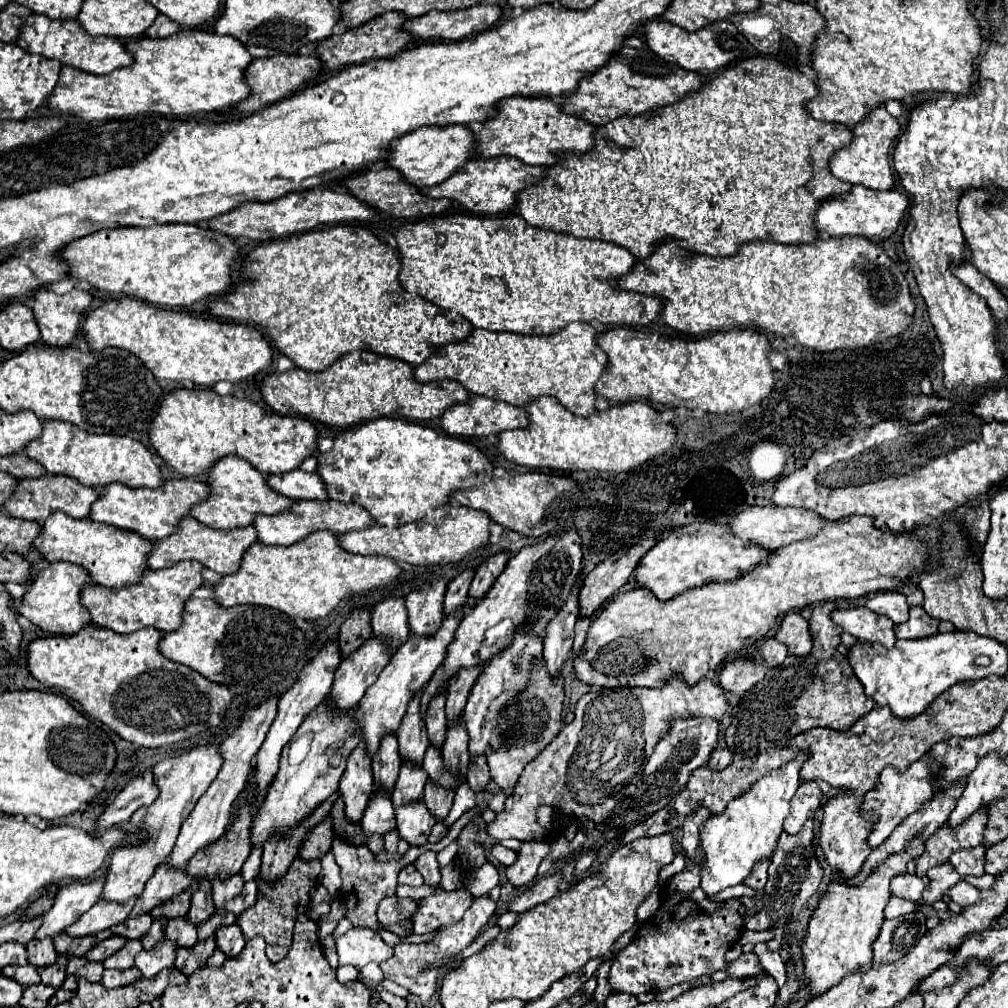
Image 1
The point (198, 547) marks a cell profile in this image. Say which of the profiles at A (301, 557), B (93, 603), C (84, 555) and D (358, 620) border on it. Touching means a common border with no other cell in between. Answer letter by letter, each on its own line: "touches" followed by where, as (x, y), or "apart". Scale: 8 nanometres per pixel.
A: touches (241, 560)
B: touches (176, 563)
C: touches (147, 555)
D: apart

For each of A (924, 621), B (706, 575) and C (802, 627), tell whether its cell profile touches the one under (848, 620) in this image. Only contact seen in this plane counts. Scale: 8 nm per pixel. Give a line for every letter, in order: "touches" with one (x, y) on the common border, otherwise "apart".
A: touches (894, 632)
B: apart
C: apart

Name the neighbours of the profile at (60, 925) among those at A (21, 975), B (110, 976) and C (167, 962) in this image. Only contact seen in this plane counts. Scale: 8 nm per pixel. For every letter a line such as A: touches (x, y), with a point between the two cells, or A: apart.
A: apart
B: apart
C: apart

